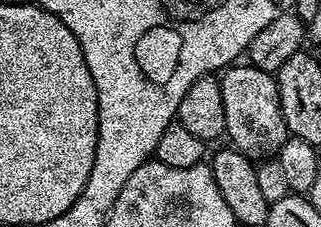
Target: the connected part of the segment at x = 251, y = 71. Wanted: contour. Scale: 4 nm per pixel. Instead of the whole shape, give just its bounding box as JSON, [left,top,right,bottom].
[221,65,288,161]

